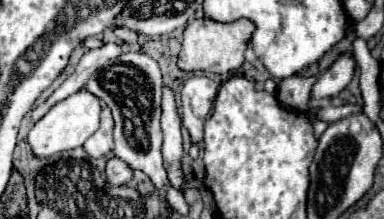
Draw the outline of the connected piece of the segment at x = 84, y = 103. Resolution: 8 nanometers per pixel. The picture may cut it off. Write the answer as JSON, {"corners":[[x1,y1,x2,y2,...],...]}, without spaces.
{"corners":[[79,90,69,98,57,102,39,122,35,122,35,126,27,136,27,142,31,144,35,156,51,156,55,152,73,150,77,146,83,146,83,142,99,128,99,116,101,116,99,98,87,90]]}

